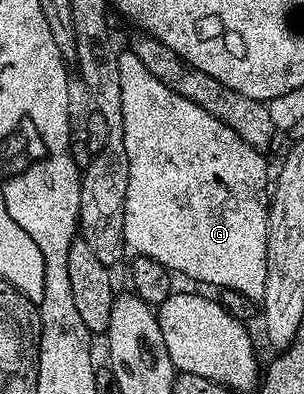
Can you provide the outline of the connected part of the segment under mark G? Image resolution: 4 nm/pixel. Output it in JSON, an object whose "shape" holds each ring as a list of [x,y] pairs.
{"shape":[[[131,51],[119,54],[122,82],[122,112],[126,152],[129,155],[129,182],[125,197],[125,243],[127,252],[162,263],[173,274],[193,277],[216,285],[217,290],[233,289],[260,303],[266,291],[268,250],[268,207],[270,173],[259,148],[246,143],[210,111],[182,99],[166,83],[150,75]]]}

